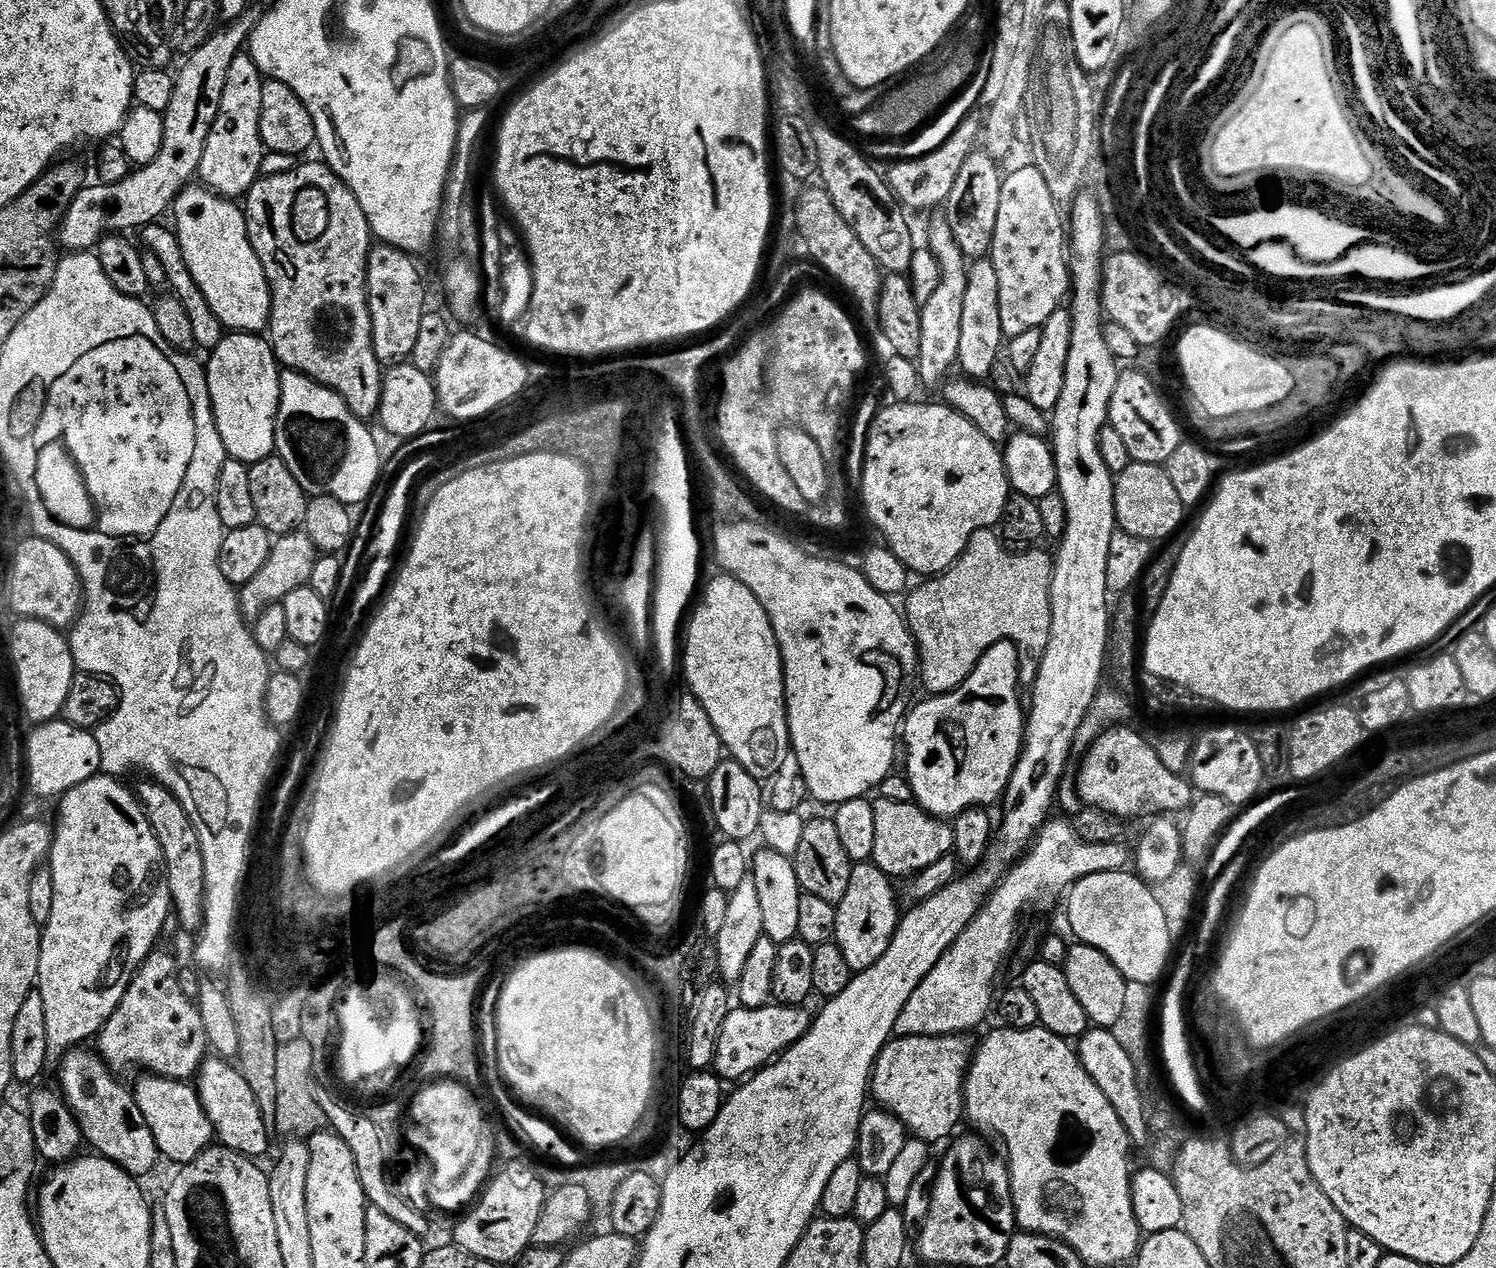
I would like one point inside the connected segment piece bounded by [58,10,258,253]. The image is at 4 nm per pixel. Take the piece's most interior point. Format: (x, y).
(139, 199)

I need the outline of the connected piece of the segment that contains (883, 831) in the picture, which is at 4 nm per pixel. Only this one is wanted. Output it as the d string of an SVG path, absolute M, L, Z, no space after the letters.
M876 798L872 800L872 805L874 806L874 850L871 863L883 870L890 878L897 878L896 876L911 878L917 872L926 870L928 866L934 865L943 856L949 855L953 851L953 825L947 819L930 815L915 802L903 804L900 800Z

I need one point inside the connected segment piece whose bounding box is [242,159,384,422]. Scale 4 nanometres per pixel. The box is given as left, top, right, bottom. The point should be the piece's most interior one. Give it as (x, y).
(321, 327)

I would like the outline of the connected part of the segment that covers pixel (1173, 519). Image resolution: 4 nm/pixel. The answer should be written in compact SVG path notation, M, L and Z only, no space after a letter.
M1131 461L1124 472L1115 477L1115 518L1117 527L1136 538L1151 542L1173 537L1184 520L1186 506L1176 492L1163 465Z

